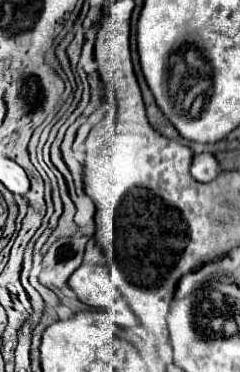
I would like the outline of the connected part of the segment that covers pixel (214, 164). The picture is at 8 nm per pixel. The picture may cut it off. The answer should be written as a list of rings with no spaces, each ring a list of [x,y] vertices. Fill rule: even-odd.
[[[204,151],[204,153],[198,153],[194,157],[190,171],[192,171],[194,179],[206,183],[206,181],[212,181],[220,173],[220,165],[218,165],[218,161],[216,161],[216,157],[212,153]]]

